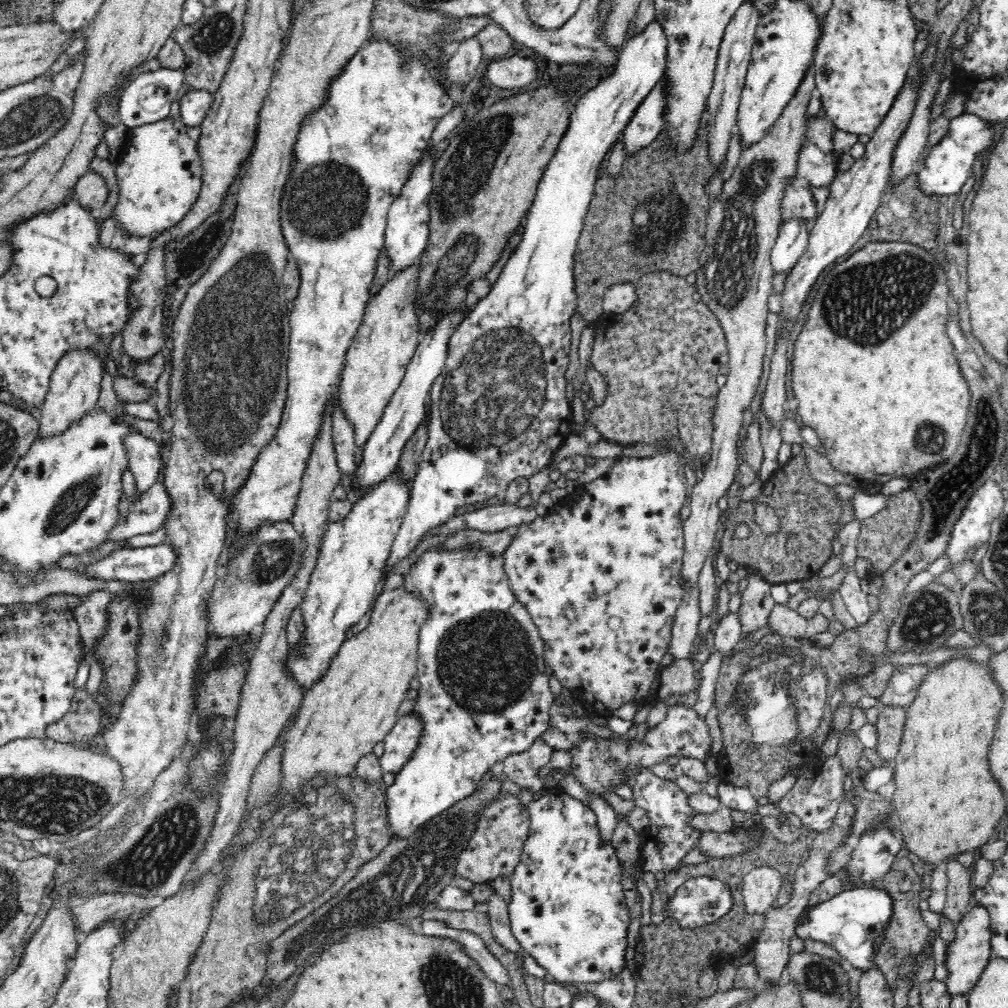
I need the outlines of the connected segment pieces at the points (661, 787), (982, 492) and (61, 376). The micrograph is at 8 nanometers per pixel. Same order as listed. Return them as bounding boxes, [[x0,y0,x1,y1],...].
[[629,769,700,873],[946,478,1005,586],[36,351,102,441]]

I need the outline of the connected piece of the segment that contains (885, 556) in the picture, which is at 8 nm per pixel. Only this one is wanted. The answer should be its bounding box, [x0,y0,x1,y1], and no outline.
[857,489,923,576]

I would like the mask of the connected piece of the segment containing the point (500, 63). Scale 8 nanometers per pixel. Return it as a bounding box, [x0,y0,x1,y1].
[486,53,538,88]

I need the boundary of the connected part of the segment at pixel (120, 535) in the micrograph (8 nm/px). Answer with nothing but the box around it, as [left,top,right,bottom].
[106,481,173,540]

